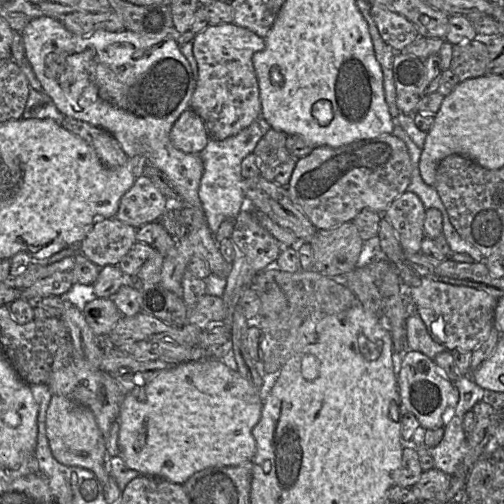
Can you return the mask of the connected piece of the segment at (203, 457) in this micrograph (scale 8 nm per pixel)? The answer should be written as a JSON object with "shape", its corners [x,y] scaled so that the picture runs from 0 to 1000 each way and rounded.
{"shape":[[[413,710],[345,724],[302,746],[284,766],[266,770],[248,786],[234,825],[238,843],[234,871],[238,891],[236,905],[246,913],[254,929],[274,935],[278,942],[321,948],[359,962],[387,938],[411,929],[474,925],[492,915],[502,917],[502,909],[510,897],[510,885],[500,863],[500,853],[518,829],[522,798],[516,772],[510,772],[496,756],[480,748],[474,738],[460,728],[452,712]]]}

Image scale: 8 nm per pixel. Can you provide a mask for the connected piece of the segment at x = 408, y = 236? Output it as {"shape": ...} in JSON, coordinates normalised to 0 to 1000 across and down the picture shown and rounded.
{"shape":[[[804,379],[772,407],[760,429],[784,454],[802,504],[835,498],[835,482],[843,470],[845,415],[823,383]]]}

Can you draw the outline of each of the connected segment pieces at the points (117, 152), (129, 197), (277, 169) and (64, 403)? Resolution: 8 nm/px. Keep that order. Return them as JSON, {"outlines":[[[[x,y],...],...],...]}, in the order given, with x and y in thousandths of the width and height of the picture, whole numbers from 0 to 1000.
{"outlines":[[[[135,230],[121,250],[171,280],[210,331],[230,333],[252,321],[254,310],[234,280],[206,256]]],[[[278,347],[240,391],[228,433],[274,454],[290,442],[312,440],[329,417],[331,393],[288,347]]],[[[536,254],[532,262],[512,280],[504,304],[512,315],[516,347],[530,359],[544,361],[552,367],[569,371],[577,345],[593,313],[579,310],[567,294],[569,266]]],[[[105,784],[91,821],[91,859],[105,907],[129,925],[163,927],[183,935],[206,966],[218,938],[208,871],[183,815],[127,786]]]]}

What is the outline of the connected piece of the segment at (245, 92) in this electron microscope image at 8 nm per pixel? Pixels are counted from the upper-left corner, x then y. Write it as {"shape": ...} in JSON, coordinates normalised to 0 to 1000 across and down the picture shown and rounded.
{"shape":[[[464,46],[415,50],[389,67],[383,107],[395,151],[377,214],[403,238],[417,276],[444,278],[462,270],[518,230],[514,171],[500,113],[526,93],[524,75]]]}

